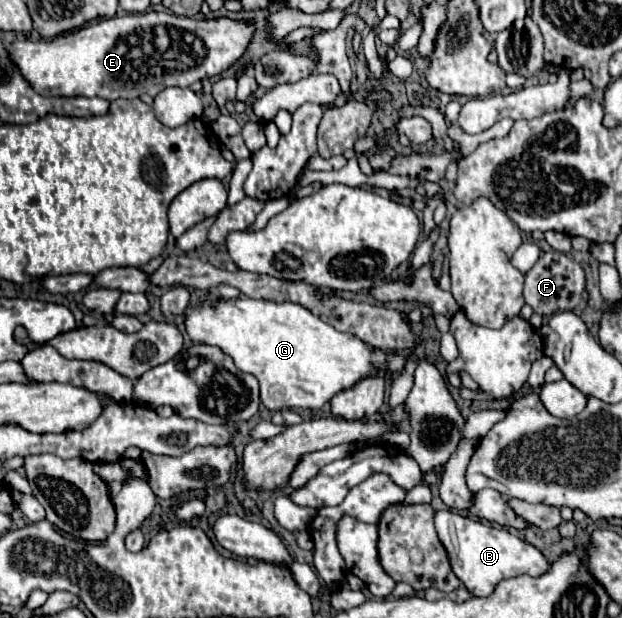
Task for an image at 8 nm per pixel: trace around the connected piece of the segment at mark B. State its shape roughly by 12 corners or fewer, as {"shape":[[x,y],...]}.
{"shape":[[449,509],[433,521],[455,575],[475,597],[539,577],[537,547]]}

